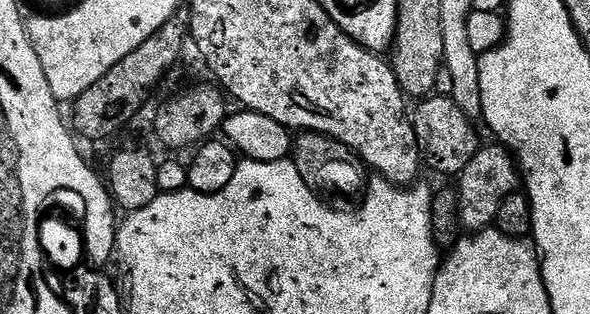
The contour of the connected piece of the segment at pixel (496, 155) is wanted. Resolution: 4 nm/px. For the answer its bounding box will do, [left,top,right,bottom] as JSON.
[455,145,523,233]

